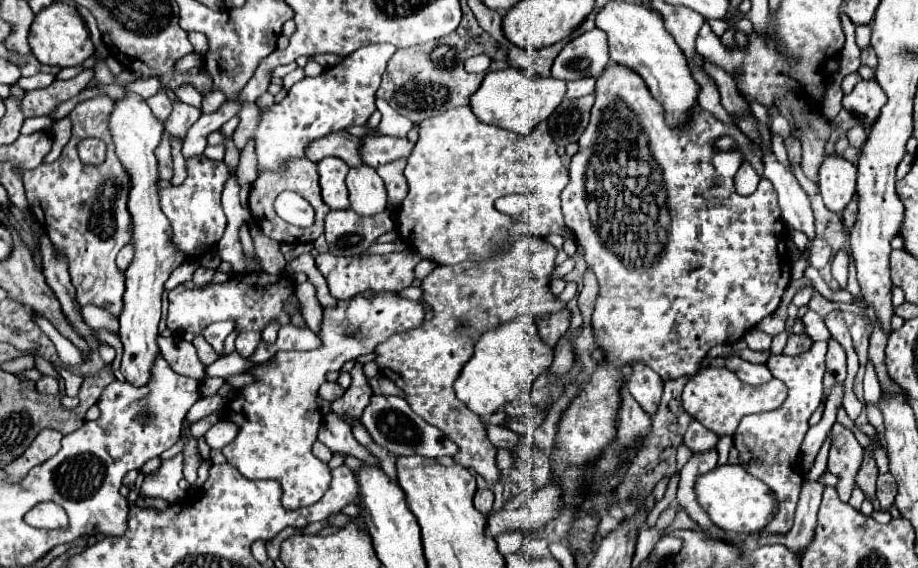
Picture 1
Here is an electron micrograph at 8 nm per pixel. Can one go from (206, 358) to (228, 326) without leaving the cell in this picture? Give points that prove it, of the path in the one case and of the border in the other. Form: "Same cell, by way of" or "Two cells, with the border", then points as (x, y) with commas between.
Two cells, with the border (203, 335), (203, 337), (208, 341), (208, 343), (212, 345), (216, 353), (218, 353), (219, 358)

